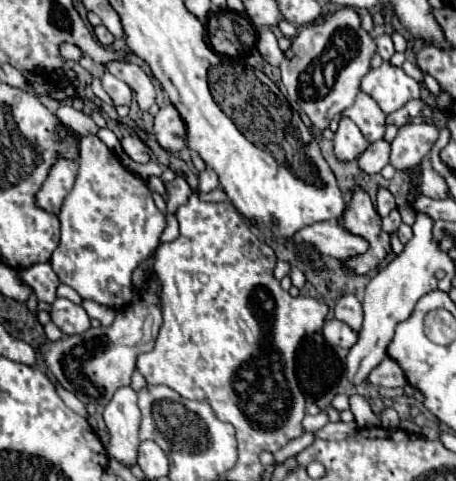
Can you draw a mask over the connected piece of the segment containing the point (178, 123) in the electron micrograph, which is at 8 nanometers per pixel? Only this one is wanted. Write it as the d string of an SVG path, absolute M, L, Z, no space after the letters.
M169 103L155 115L155 139L171 153L181 151L187 145L187 127L179 111Z

